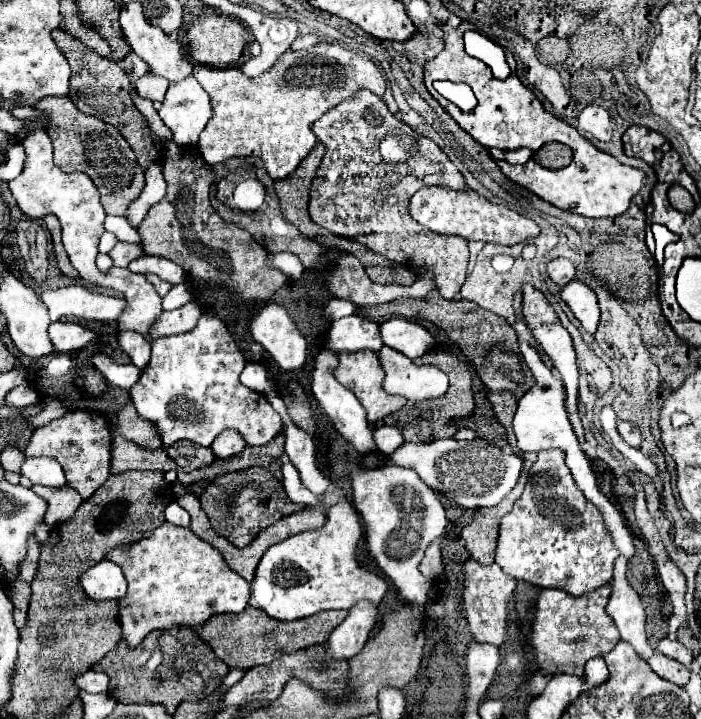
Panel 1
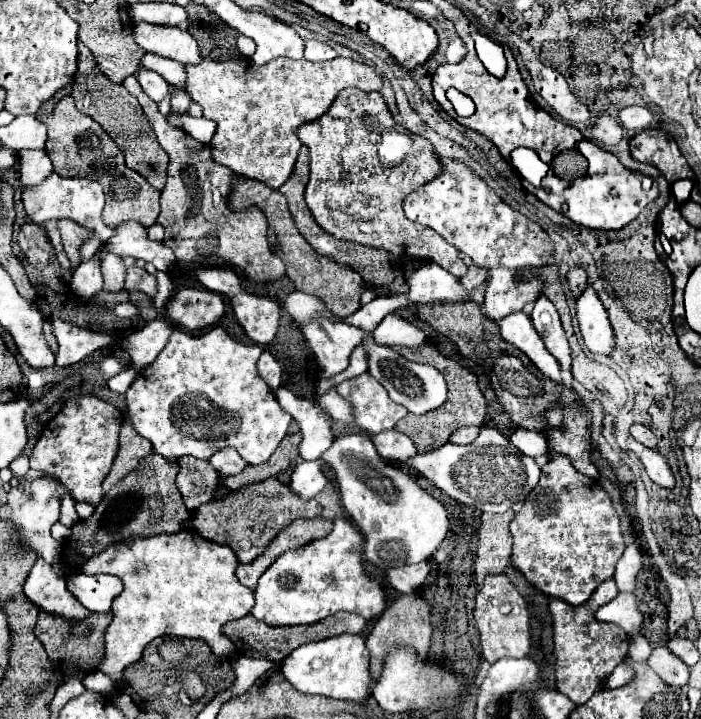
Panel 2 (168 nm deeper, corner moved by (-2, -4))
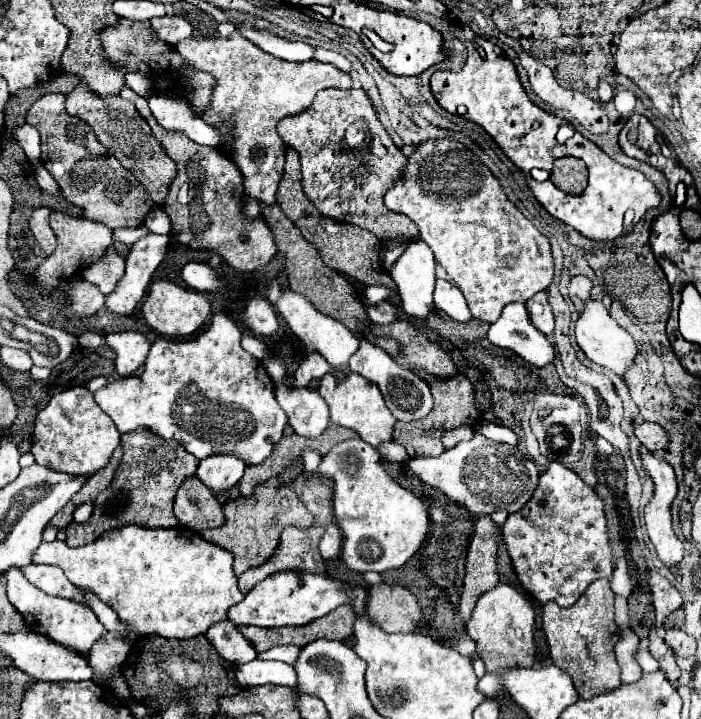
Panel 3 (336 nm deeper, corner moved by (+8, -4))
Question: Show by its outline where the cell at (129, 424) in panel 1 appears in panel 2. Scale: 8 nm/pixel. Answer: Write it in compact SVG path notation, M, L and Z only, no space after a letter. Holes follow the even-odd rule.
M124 422L120 430L120 450L112 464L110 474L102 482L102 492L106 494L118 480L122 480L128 472L132 472L150 450L152 444L148 440L142 440L142 436L138 436L134 428L130 428L130 422Z

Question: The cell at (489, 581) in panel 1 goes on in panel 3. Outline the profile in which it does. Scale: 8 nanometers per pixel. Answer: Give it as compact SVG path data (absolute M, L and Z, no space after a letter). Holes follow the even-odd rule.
M498 584L496 588L484 592L472 616L466 624L466 634L476 642L476 654L484 660L486 672L496 672L512 666L532 666L534 664L534 608L530 602L512 586Z

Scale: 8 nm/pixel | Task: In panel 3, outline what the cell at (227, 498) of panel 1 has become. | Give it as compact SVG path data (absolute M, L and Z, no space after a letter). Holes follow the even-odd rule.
M258 484L250 498L236 498L226 504L222 504L222 512L226 516L224 526L220 528L208 528L208 532L200 532L206 536L204 540L214 542L228 552L234 554L234 574L240 576L250 566L260 566L266 562L274 548L278 546L278 538L284 526L298 526L298 528L310 528L314 522L314 516L308 512L308 508L302 504L302 500L286 486L270 488L266 484Z

